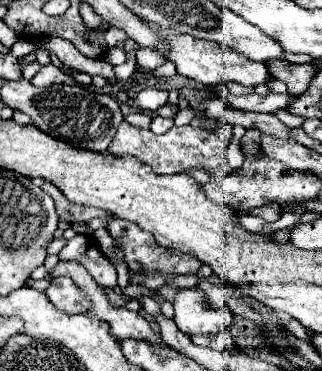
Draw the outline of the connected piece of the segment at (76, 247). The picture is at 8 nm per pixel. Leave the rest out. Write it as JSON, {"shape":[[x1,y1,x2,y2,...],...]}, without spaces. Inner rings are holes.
{"shape":[[76,235,74,239,66,241,64,249,60,251,60,261,78,261,84,269,94,277,100,287,116,287,116,269,114,265,100,253,96,243,86,235]]}

